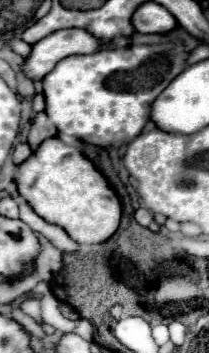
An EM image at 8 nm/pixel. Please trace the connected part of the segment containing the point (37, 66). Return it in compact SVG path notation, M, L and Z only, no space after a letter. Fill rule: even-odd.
M62 29L32 47L30 59L24 61L24 73L30 79L42 79L56 67L58 61L70 55L96 53L100 49L114 49L114 45L110 41L96 39L84 29Z

